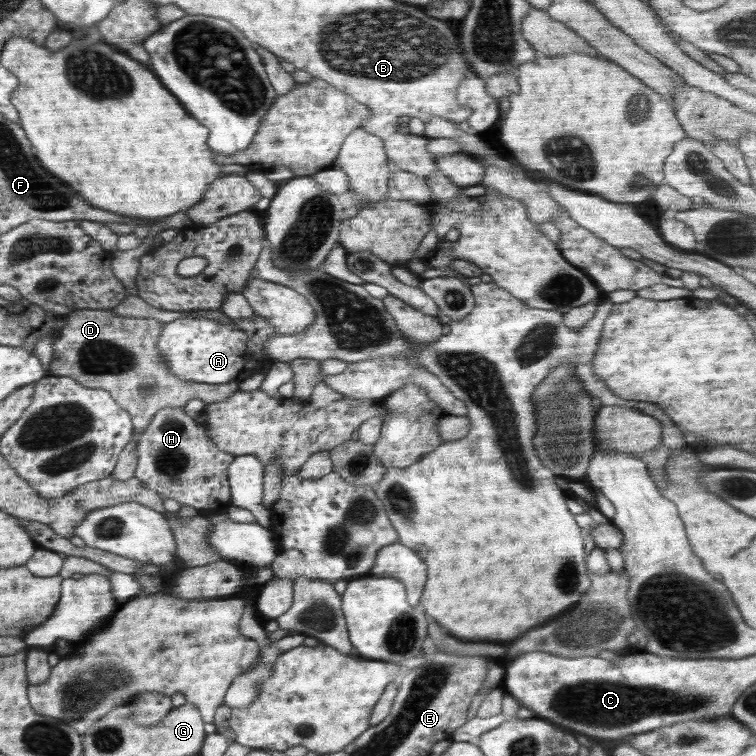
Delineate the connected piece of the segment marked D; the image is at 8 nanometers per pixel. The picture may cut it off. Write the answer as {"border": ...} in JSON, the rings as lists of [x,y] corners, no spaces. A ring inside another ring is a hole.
{"border":[[[127,295],[120,304],[117,304],[111,310],[80,309],[79,311],[71,312],[65,316],[65,325],[58,332],[57,338],[53,343],[53,357],[49,365],[50,374],[72,377],[78,384],[84,385],[86,388],[106,390],[120,406],[130,413],[134,435],[132,435],[130,442],[121,450],[117,465],[111,472],[111,475],[116,480],[130,480],[130,478],[135,476],[139,459],[135,436],[141,433],[148,426],[148,423],[151,423],[150,419],[154,416],[155,412],[164,407],[183,407],[188,400],[194,400],[194,398],[203,400],[208,404],[220,402],[221,400],[226,400],[239,390],[239,383],[236,382],[226,384],[197,383],[177,379],[177,376],[171,373],[165,358],[161,355],[160,349],[157,349],[157,342],[162,334],[163,326],[180,318],[182,314],[184,314],[184,311],[172,312],[172,310],[160,310],[160,308],[150,306],[148,302],[144,302],[138,296]]]}

